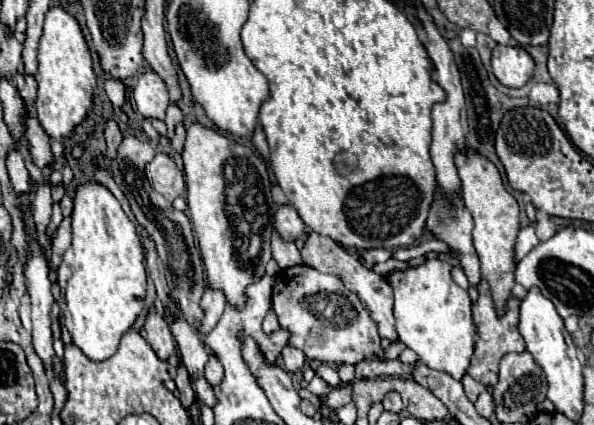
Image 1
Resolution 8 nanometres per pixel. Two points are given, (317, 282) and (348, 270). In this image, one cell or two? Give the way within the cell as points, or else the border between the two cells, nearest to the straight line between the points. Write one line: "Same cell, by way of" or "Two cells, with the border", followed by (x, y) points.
Two cells, with the border (304, 263), (306, 266), (311, 266), (320, 272), (339, 276), (342, 282), (344, 282), (344, 286), (347, 286), (348, 290), (357, 294), (365, 306)

